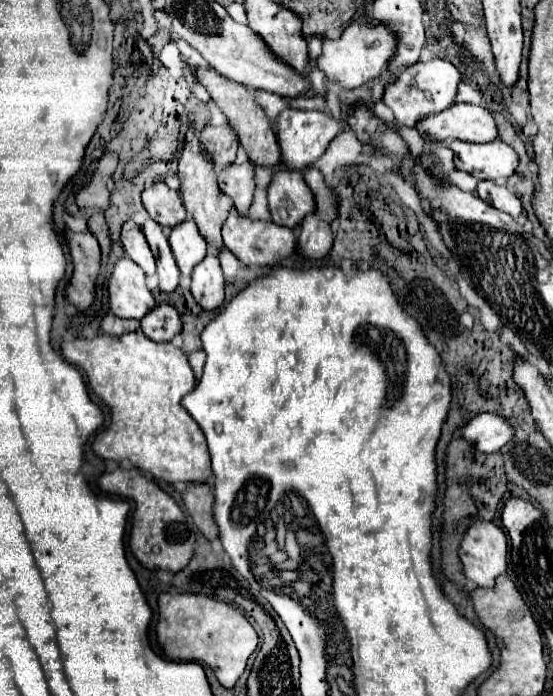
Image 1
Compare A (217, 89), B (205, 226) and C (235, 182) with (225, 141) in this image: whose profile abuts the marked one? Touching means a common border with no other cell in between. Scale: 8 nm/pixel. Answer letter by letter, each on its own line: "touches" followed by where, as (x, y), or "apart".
A: touches (236, 133)
B: touches (210, 159)
C: touches (225, 166)

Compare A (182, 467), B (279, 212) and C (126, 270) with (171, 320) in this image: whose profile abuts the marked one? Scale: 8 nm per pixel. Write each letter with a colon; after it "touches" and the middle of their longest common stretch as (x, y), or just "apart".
A: touches (153, 340)
B: apart
C: touches (150, 310)

